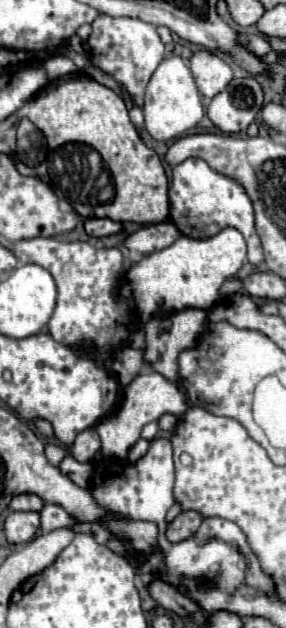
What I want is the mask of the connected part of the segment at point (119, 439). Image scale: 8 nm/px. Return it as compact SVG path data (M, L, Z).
M142 373L138 375L128 387L126 387L126 395L122 401L122 407L118 413L114 413L112 417L104 419L96 431L100 435L102 441L102 457L104 459L126 459L130 447L140 439L142 427L150 421L160 419L162 415L170 413L176 417L182 417L182 413L186 413L188 403L186 403L186 395L180 391L178 383L162 377L160 373Z

